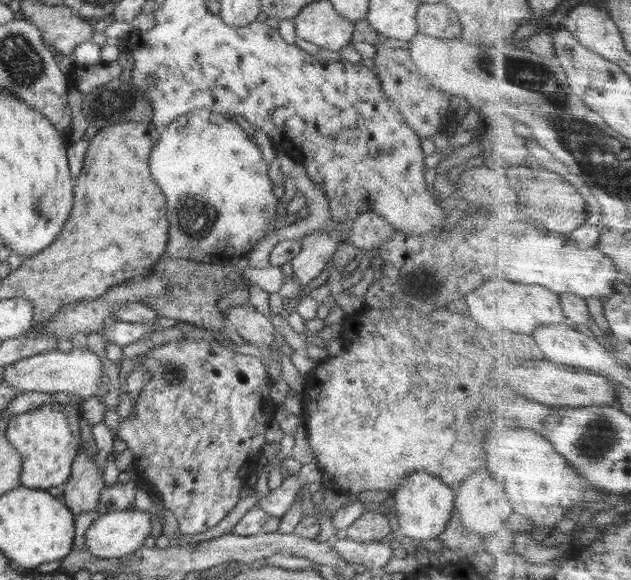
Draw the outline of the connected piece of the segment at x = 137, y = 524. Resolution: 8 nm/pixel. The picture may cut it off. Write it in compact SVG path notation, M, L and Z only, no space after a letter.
M128 509L124 511L105 512L102 510L96 520L84 533L85 546L92 554L100 558L122 557L140 549L150 537L153 527L156 526L156 518L149 512L139 509Z

